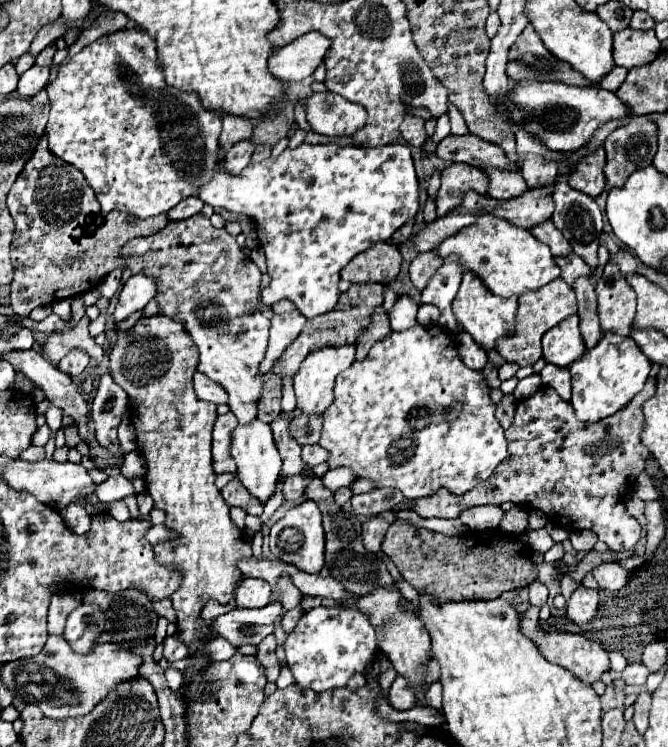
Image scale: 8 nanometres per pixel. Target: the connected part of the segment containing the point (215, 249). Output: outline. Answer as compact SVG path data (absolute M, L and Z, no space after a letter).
M201 212L179 222L167 222L167 226L157 234L131 238L121 248L121 256L125 260L123 266L129 268L131 274L145 274L147 278L153 278L157 286L155 300L159 302L161 314L179 320L199 350L197 370L225 388L229 394L227 404L241 424L251 422L257 416L255 402L261 396L263 384L263 378L259 376L259 364L265 356L269 336L269 320L259 310L261 272L257 264L245 256L245 252L237 246L235 238L225 232L225 228L213 228L209 218Z

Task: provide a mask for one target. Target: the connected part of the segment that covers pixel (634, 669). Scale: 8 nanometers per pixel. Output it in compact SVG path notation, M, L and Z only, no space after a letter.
M629 664L629 666L625 666L621 680L631 686L643 686L647 676L649 676L649 670L643 664Z

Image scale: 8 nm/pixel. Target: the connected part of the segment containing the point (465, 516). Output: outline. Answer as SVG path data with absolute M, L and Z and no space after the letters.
M475 506L463 510L459 520L475 532L483 532L483 530L495 530L501 524L503 514L505 512L501 510L501 506Z

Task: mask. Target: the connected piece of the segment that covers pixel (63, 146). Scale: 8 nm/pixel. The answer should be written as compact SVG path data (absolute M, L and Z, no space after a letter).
M117 30L113 34L101 36L99 40L91 42L89 46L85 46L79 54L75 54L67 64L59 66L57 78L51 80L47 84L47 94L51 100L51 114L49 114L49 122L47 122L47 138L49 138L49 150L63 158L65 162L73 164L77 170L83 172L83 176L87 178L89 186L93 188L97 202L101 204L101 212L127 212L127 214L135 214L139 218L151 218L151 216L159 216L161 212L169 212L177 202L181 202L187 196L195 196L197 188L205 182L211 180L213 168L217 164L217 148L219 148L219 134L221 134L221 114L213 114L213 110L205 110L201 106L201 102L197 102L197 94L185 94L185 90L177 90L175 86L169 86L163 78L161 66L157 62L157 54L155 54L155 40L143 32L137 30Z

